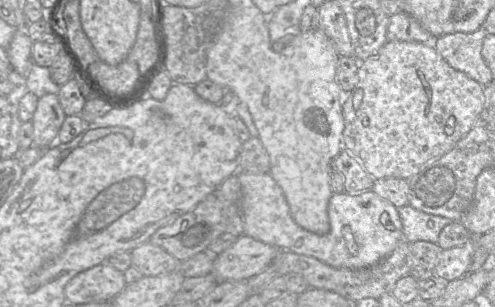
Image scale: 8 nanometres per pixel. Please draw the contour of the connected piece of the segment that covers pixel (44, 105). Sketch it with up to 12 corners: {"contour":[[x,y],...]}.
{"contour":[[58,96],[39,98],[31,147],[49,148],[66,118]]}

